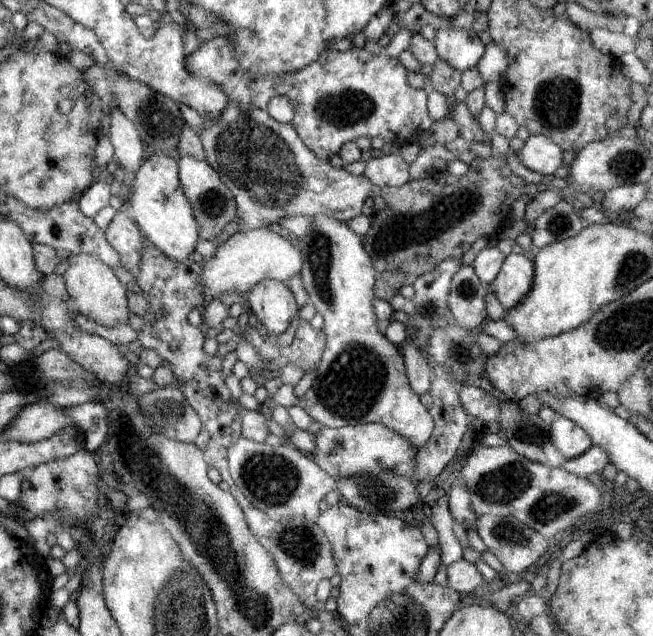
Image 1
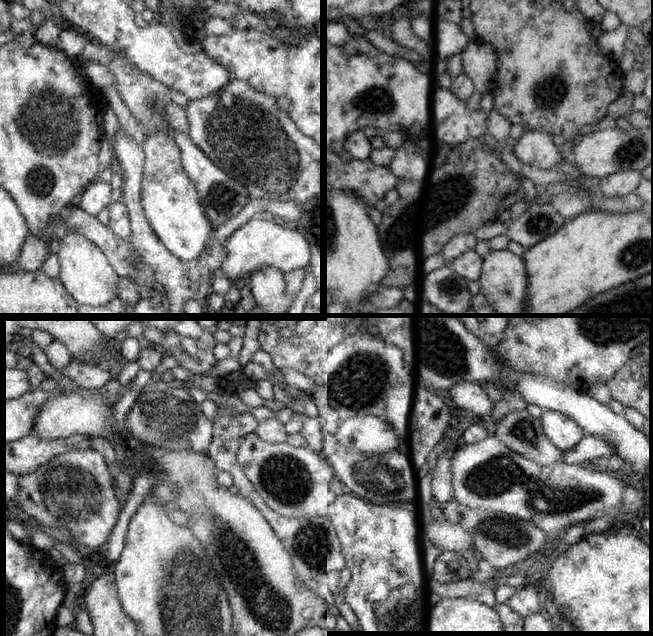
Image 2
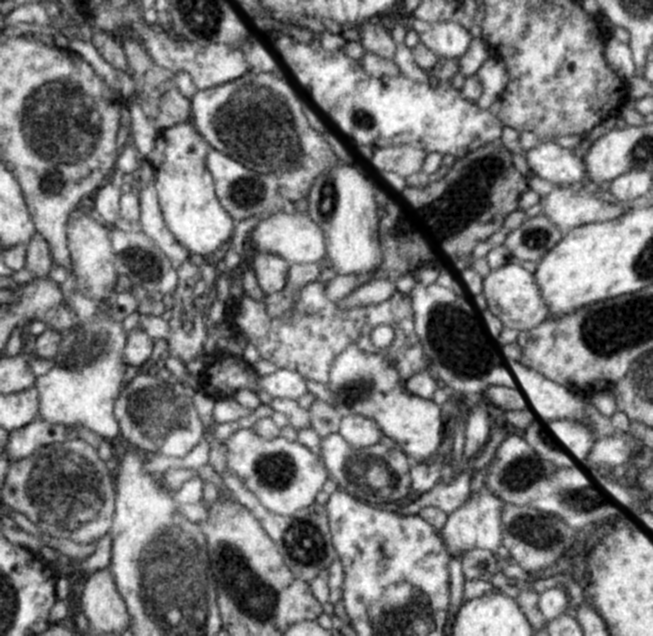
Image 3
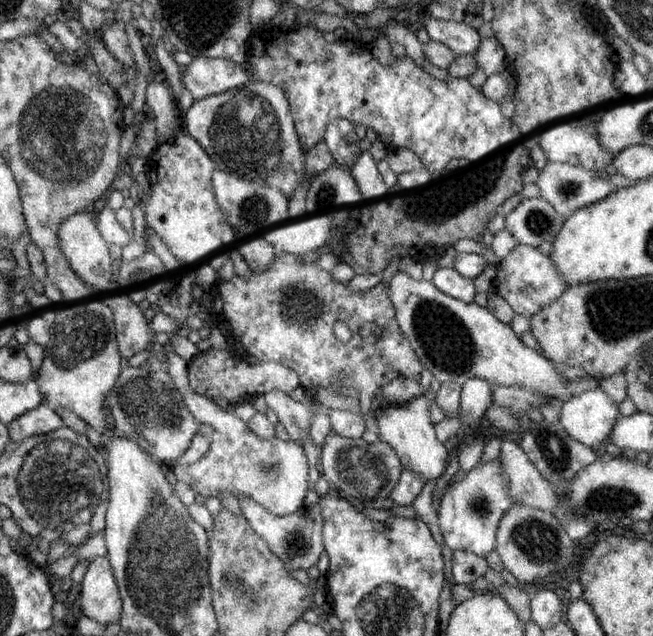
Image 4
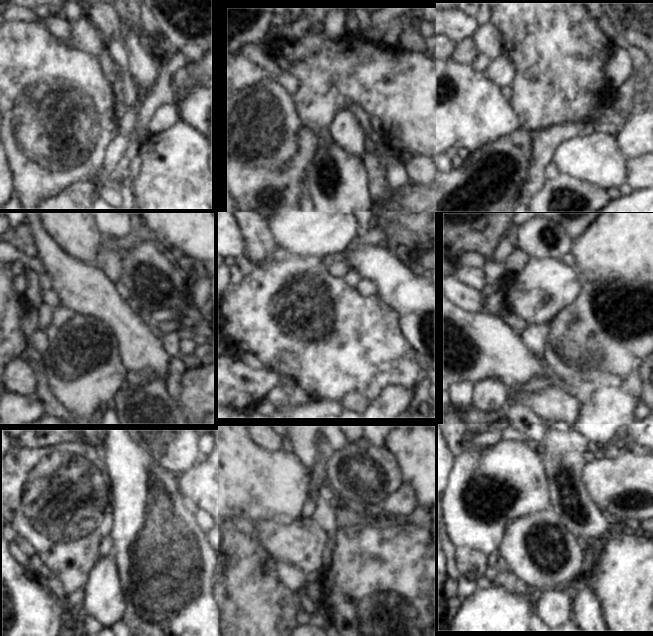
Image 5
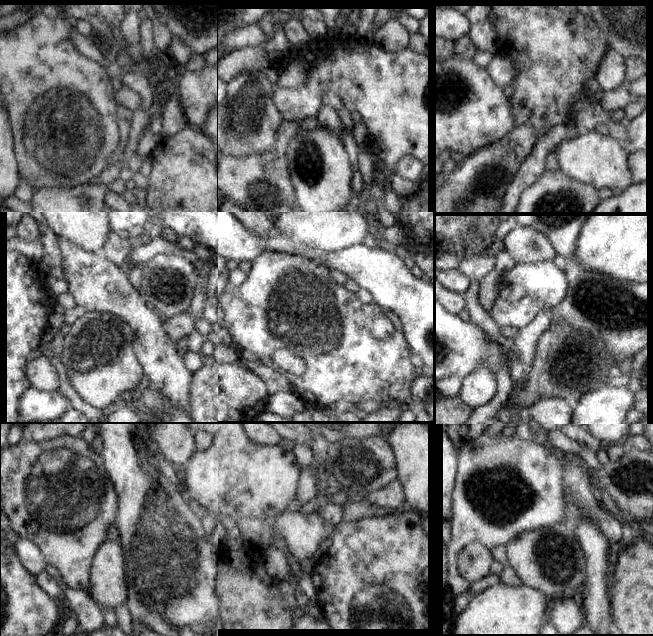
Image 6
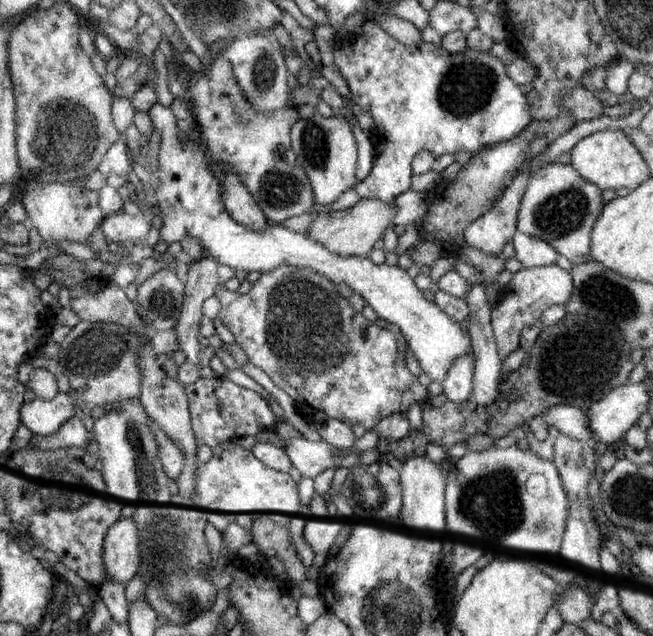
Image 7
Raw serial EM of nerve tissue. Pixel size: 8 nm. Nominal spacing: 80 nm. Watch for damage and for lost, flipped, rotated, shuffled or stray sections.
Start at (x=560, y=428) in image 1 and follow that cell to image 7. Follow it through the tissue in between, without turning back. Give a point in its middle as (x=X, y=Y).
(x=611, y=418)

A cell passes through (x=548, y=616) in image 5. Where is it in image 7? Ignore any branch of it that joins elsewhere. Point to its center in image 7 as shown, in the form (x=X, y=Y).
(x=574, y=605)

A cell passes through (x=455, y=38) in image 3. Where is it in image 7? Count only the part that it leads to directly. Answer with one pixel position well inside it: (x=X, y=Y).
(x=446, y=17)

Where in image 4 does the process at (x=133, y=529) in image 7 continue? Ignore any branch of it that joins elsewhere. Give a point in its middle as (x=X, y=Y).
(x=101, y=600)

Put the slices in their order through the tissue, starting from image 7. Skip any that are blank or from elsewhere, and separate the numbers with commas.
7, 6, 5, 4, 3, 2, 1

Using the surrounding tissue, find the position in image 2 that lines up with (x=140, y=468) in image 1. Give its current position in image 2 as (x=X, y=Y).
(x=152, y=471)

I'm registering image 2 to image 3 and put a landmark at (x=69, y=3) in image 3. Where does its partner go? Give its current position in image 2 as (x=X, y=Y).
(x=59, y=3)

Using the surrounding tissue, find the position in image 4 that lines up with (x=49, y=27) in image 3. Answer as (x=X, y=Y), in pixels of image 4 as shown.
(x=46, y=37)

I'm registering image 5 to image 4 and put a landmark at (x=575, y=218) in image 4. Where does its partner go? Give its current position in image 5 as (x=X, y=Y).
(x=587, y=229)

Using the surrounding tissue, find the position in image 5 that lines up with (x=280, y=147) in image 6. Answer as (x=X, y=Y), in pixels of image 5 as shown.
(x=297, y=146)

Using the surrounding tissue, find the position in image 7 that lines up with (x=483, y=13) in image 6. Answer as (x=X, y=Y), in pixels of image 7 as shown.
(x=489, y=11)

